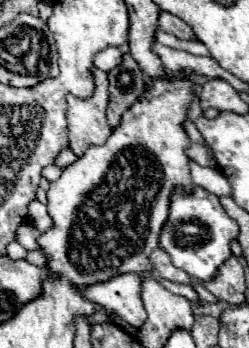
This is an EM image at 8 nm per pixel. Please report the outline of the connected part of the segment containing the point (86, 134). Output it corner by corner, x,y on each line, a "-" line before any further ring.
96,70
96,92
88,100
78,100
68,96
68,130
70,130
70,148
82,156
88,146
104,144
112,134
106,124
106,102
108,102
108,72

